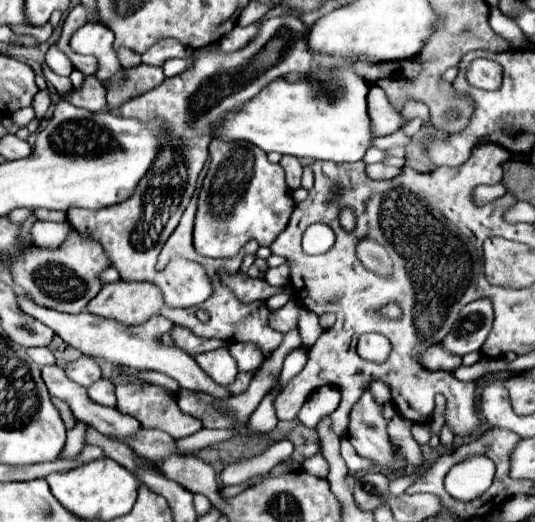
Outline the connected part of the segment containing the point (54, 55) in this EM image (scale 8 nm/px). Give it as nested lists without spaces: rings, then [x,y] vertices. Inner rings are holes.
[[[53,43],[53,45],[49,47],[49,51],[47,51],[47,55],[45,55],[45,63],[51,67],[53,73],[63,75],[63,77],[69,77],[71,71],[73,71],[71,61],[67,59],[65,53],[61,53],[61,51],[57,49],[57,43]]]

